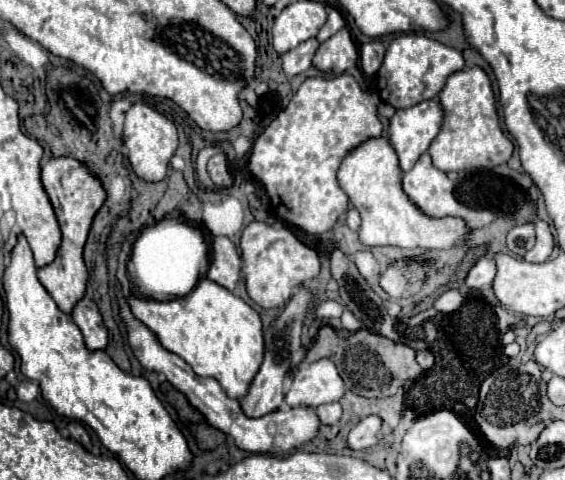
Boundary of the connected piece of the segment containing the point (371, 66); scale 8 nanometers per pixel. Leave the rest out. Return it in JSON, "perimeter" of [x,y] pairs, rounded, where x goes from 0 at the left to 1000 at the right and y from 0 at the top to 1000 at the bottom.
{"perimeter":[[[657,83],[653,92],[639,96],[639,142],[650,158],[667,154],[667,146],[678,133],[678,117],[681,117],[681,96],[671,83]]]}

